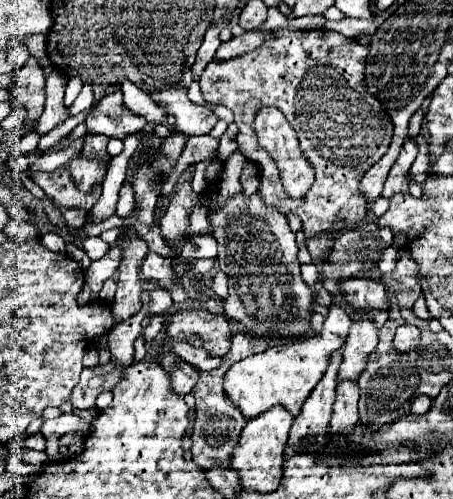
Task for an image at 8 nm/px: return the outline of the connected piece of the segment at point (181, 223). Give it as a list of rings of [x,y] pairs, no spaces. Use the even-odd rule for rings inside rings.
[[[190,165],[188,169],[190,169],[190,171],[186,171],[188,179],[182,185],[178,185],[178,189],[172,195],[172,201],[166,209],[166,215],[162,217],[162,235],[170,245],[180,245],[180,241],[184,239],[184,233],[190,225],[188,223],[190,213],[198,203],[198,195],[194,195],[194,191],[190,187],[190,181],[194,175],[194,165]]]

